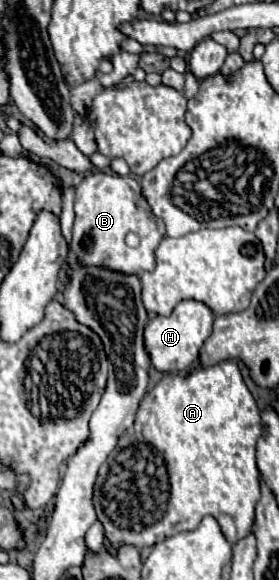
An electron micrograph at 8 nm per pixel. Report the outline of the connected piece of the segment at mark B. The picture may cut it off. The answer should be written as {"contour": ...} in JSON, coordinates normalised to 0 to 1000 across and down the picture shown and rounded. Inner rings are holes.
{"contour":[[[333,295],[297,309],[297,316],[269,326],[269,388],[262,388],[262,416],[254,429],[276,440],[276,453],[290,460],[305,457],[348,457],[384,460],[448,474],[498,474],[513,467],[556,464],[556,429],[591,409],[591,388],[577,378],[563,378],[527,350],[505,343],[505,322],[477,305],[434,305],[434,302],[391,302],[362,295]],[[455,405],[491,405],[491,426],[455,422]]]}

